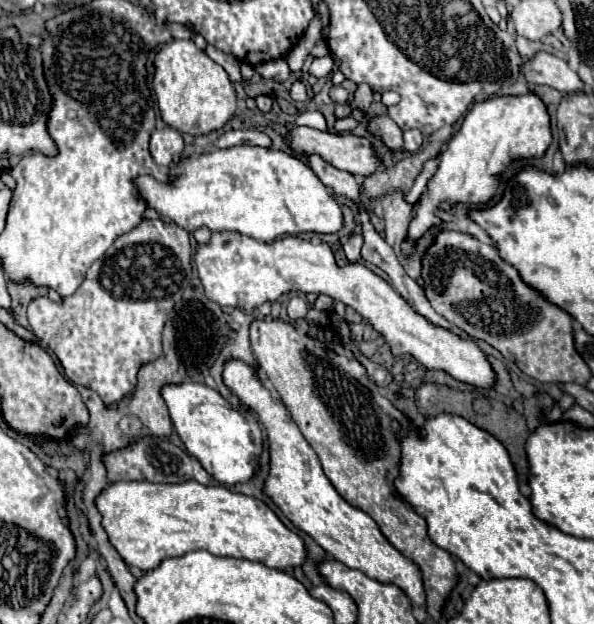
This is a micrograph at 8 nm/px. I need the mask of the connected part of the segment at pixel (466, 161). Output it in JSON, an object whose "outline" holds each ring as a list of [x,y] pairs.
{"outline":[[[527,93],[521,97],[495,95],[487,101],[475,103],[473,109],[465,115],[459,133],[441,153],[439,167],[435,175],[427,181],[427,189],[415,205],[415,215],[411,219],[407,237],[401,243],[401,255],[409,259],[415,253],[417,239],[421,239],[429,229],[441,227],[443,221],[439,219],[437,211],[443,211],[443,205],[453,207],[457,203],[467,203],[489,207],[499,189],[501,173],[517,159],[543,157],[549,143],[551,129],[547,107],[535,93]]]}

